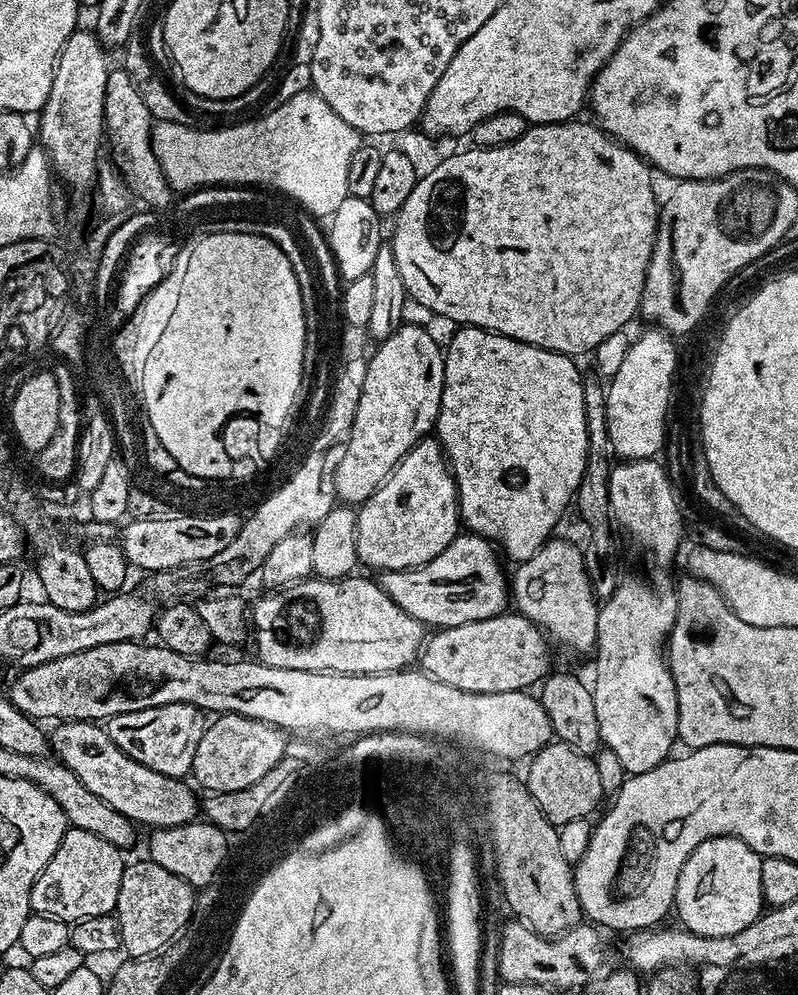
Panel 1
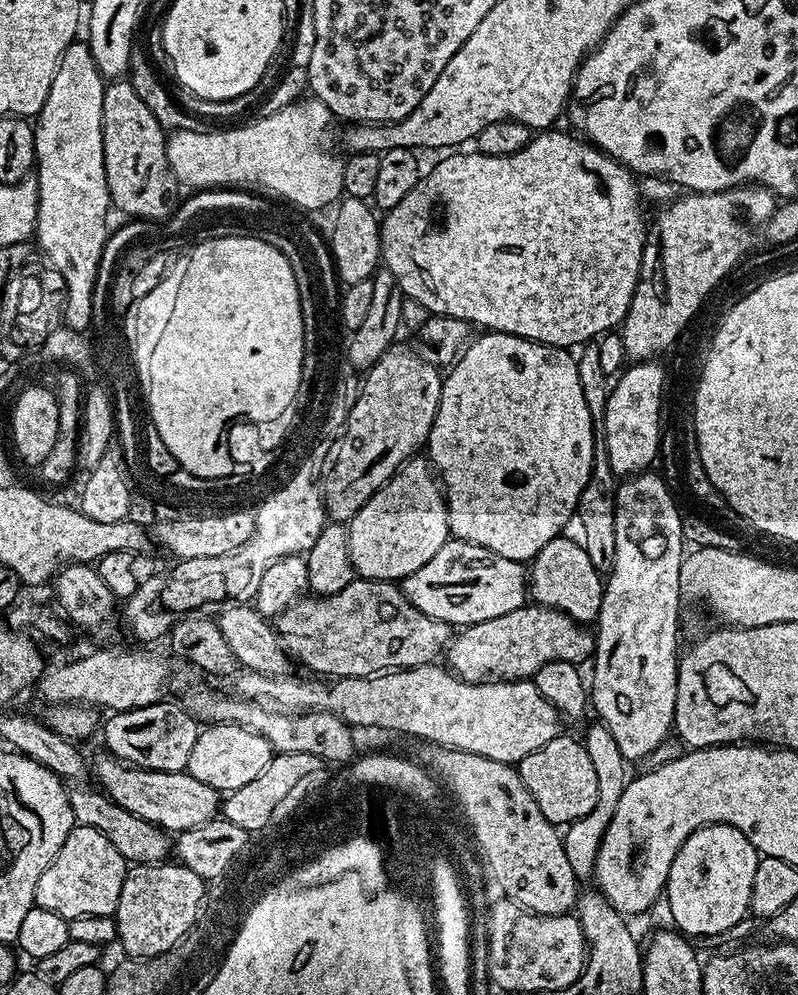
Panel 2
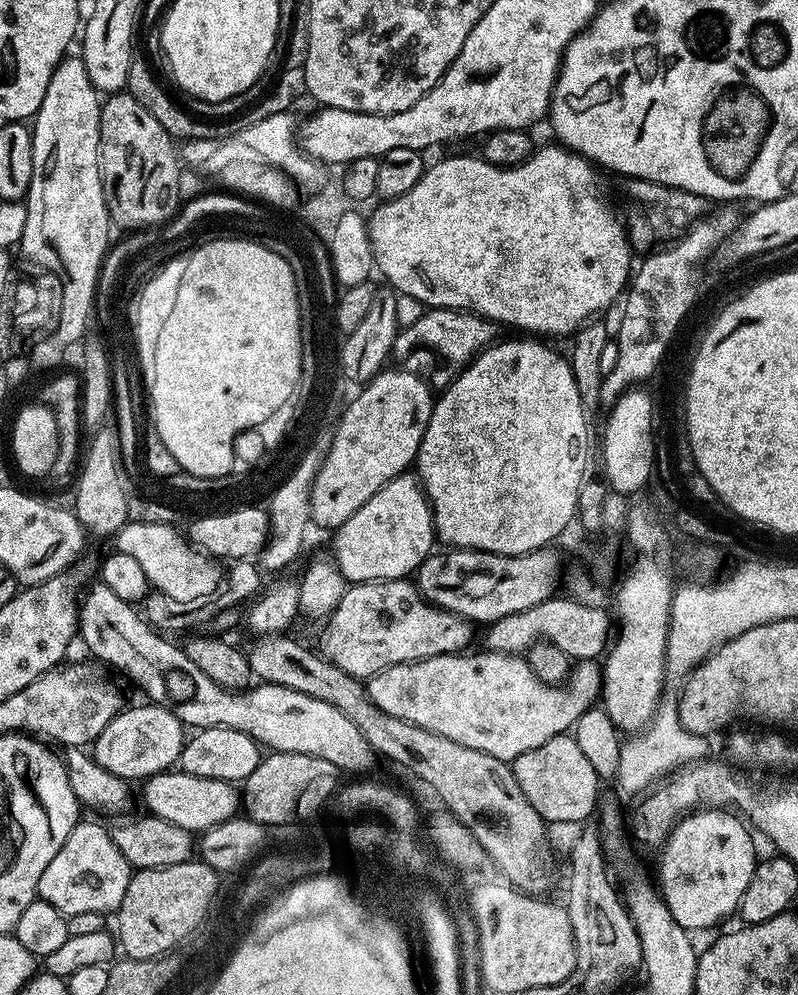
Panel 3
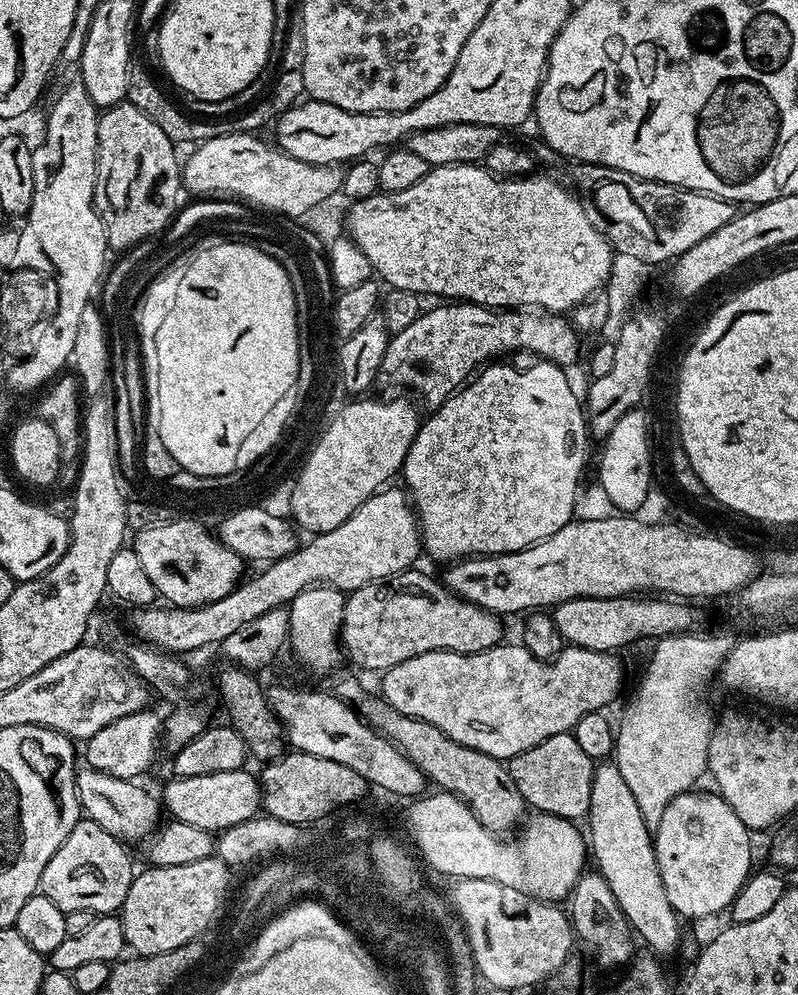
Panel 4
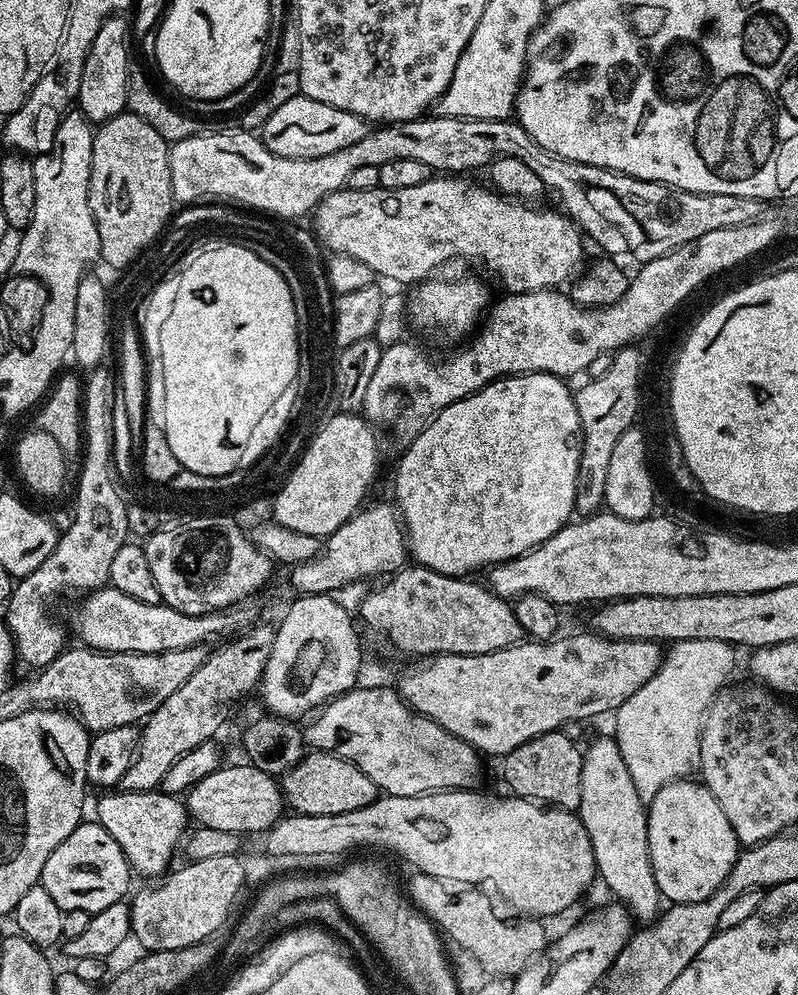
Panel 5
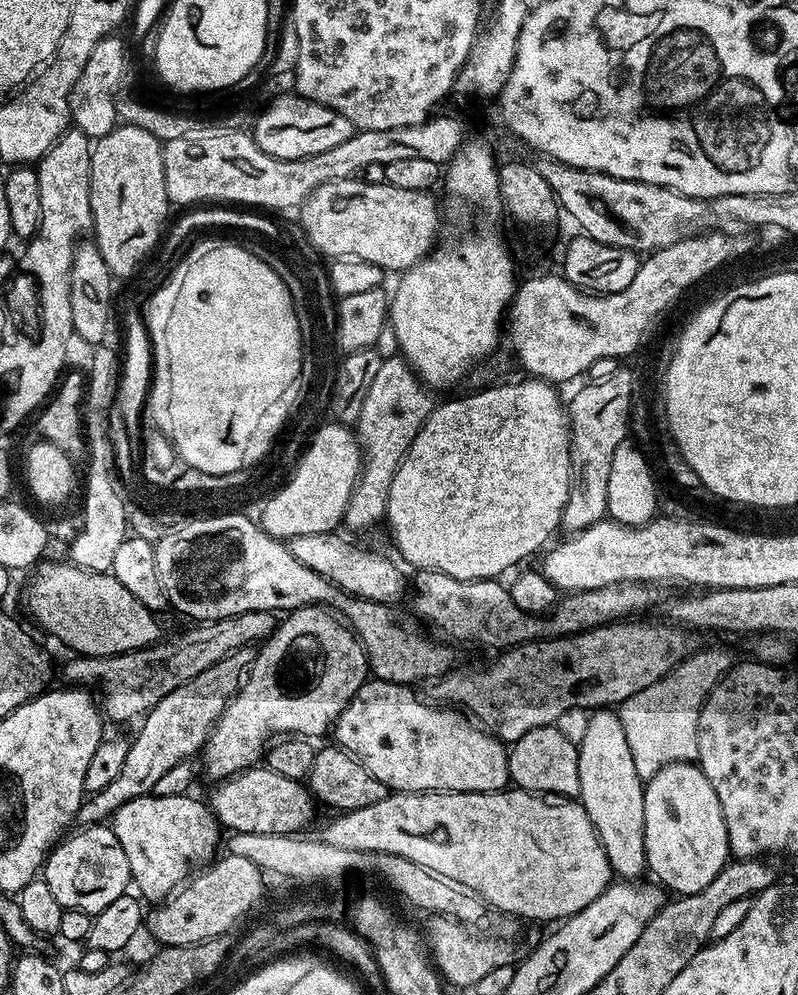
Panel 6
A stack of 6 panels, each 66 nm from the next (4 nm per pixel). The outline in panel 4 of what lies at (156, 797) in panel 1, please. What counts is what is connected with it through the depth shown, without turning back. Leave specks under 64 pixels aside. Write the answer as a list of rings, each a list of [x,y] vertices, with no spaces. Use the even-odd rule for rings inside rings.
[[[244,768],[226,770],[222,774],[202,774],[194,778],[182,776],[169,781],[164,788],[164,796],[162,795],[167,815],[174,820],[190,822],[190,826],[202,826],[202,830],[213,834],[252,819],[262,808],[260,781]]]

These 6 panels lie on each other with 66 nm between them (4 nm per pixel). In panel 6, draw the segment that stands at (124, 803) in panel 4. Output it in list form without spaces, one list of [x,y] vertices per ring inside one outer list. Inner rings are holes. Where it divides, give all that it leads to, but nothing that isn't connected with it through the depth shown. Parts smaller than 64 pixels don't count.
[[[192,794],[134,798],[110,817],[110,827],[122,842],[126,862],[130,862],[135,891],[151,902],[167,900],[189,879],[188,864],[207,865],[217,855],[216,847],[222,844],[220,821],[205,801],[203,804],[195,800]]]

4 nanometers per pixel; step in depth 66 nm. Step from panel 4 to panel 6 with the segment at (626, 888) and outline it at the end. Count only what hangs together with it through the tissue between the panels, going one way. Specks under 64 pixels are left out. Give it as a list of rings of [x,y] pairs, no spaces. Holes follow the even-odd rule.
[[[596,710],[584,724],[584,733],[578,736],[578,782],[580,805],[586,810],[610,862],[613,873],[632,882],[646,872],[646,846],[644,845],[644,786],[638,770],[634,770],[634,758],[626,743],[626,730],[622,730],[619,715],[612,710]]]

